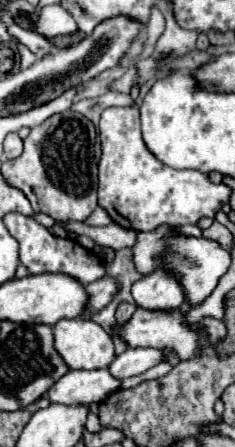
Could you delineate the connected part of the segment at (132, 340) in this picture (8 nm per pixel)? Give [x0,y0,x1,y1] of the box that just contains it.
[112,308,200,360]

